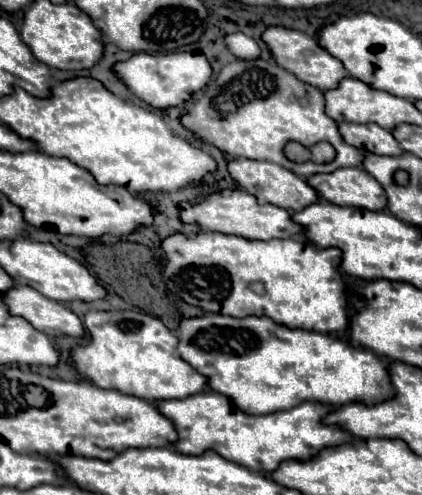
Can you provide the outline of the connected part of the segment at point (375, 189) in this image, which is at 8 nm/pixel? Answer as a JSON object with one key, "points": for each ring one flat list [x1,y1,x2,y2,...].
{"points":[[342,167,332,173,316,173,306,181,320,199,326,199,334,205,368,211,382,211,386,207,384,189,360,167]]}

